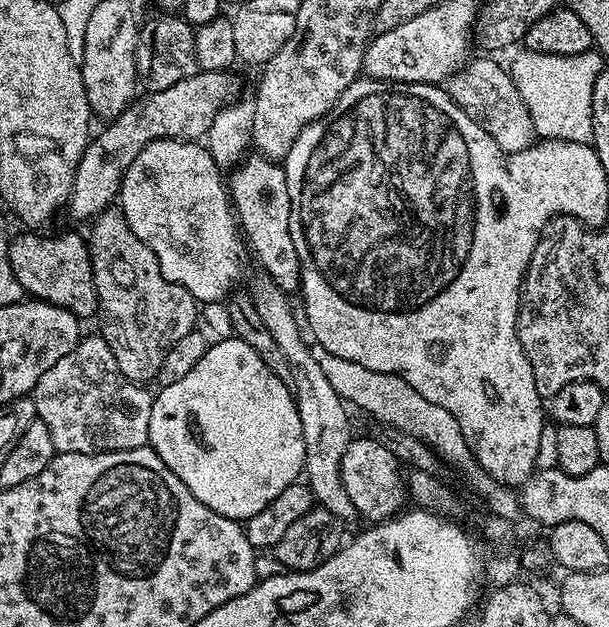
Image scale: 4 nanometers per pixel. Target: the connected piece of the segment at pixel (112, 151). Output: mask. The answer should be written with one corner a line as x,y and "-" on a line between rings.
227,70
225,72
204,72
199,71
192,78
184,78
184,82
176,82
176,86
168,86
168,90
160,90
159,92
152,92
143,95
141,98
135,99
134,103
130,105
129,108
125,108
121,115
117,119
109,121
105,125
106,128
102,133
95,135
91,139
90,144
86,148
86,153
82,155
82,161
78,164
78,170
74,175
74,189
70,195
70,203
68,205
68,212
71,212
78,220
89,221
91,218
98,215
99,212
105,212
107,208
111,207
119,199
120,193
122,191
122,179
124,174
128,170
128,166
132,166
132,162
136,162
136,154
140,154
140,150
144,150
146,144
151,144
153,140
192,140
195,142
201,141
203,137
207,135
212,126
212,122
216,118
216,114
221,110
221,108
226,107
227,104
232,104
239,97
240,92
238,92
238,80
234,77
235,73
233,71

